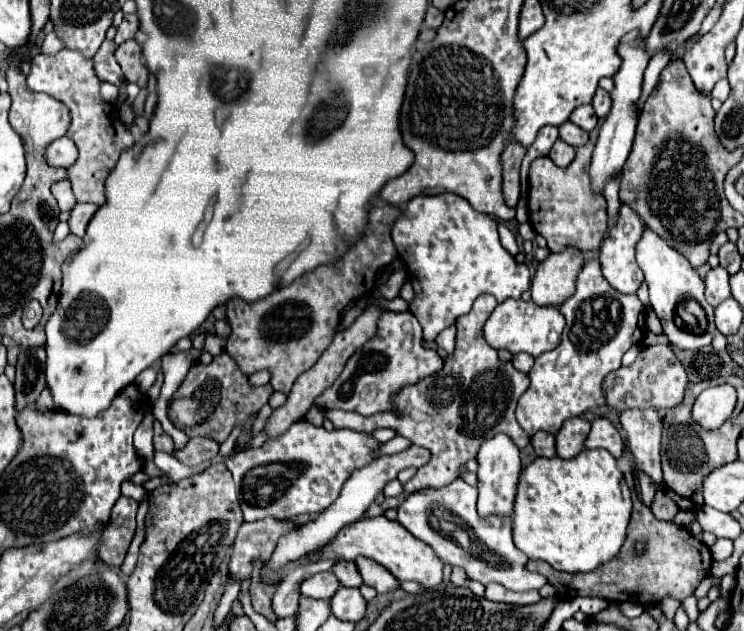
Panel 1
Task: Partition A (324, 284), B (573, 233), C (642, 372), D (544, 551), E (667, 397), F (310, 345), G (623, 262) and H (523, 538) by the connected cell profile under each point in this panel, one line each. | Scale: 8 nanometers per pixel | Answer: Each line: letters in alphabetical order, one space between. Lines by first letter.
A F
B
C E
D H
G

